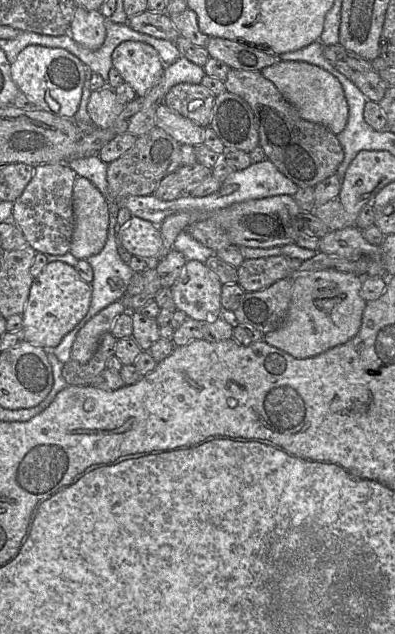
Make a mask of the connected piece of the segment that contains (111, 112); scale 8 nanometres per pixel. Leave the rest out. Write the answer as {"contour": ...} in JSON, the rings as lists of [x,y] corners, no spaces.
{"contour":[[[105,86],[91,92],[87,111],[94,126],[104,129],[112,125],[124,106],[113,89]]]}

